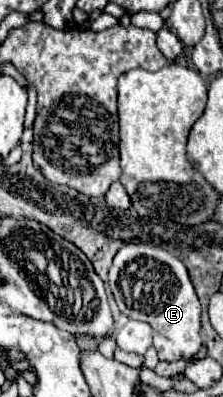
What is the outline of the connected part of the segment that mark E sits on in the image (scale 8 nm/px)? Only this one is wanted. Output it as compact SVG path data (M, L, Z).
M126 243L114 257L108 273L108 283L118 303L118 309L136 321L144 321L154 329L154 347L160 361L192 361L202 349L200 335L200 301L190 283L184 263L166 249Z

